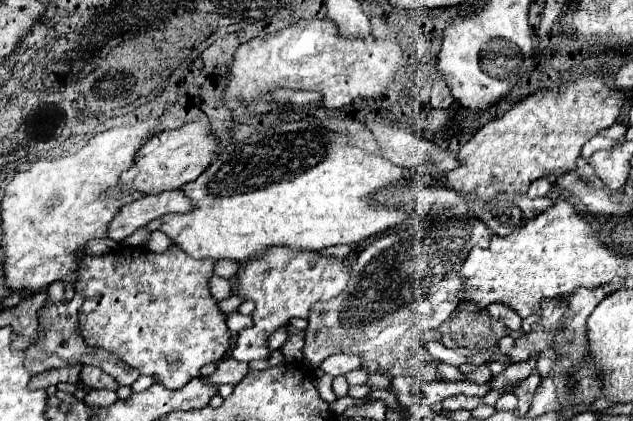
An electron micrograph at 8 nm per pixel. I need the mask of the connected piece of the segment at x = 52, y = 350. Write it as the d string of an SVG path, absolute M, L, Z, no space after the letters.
M63 280L49 284L47 294L49 294L49 304L41 310L41 318L39 318L39 328L41 328L39 340L25 350L25 366L29 368L29 372L39 374L39 372L59 368L59 366L69 366L69 364L93 364L93 366L99 366L109 376L113 376L121 386L131 386L139 378L139 372L135 368L127 366L123 360L119 360L111 352L87 346L85 340L81 338L79 328L77 328L77 310L85 302L83 294L75 292L75 296L71 300L65 300L65 282Z

